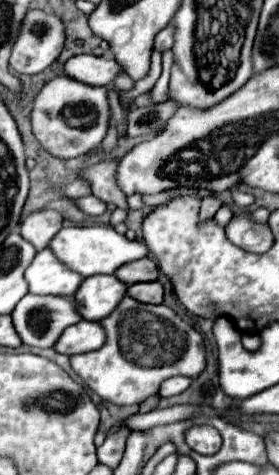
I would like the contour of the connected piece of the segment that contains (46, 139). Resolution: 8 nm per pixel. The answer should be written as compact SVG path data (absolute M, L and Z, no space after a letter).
M68 75L48 81L34 99L32 131L42 147L60 159L70 159L100 147L110 127L110 103L108 87L84 85Z

